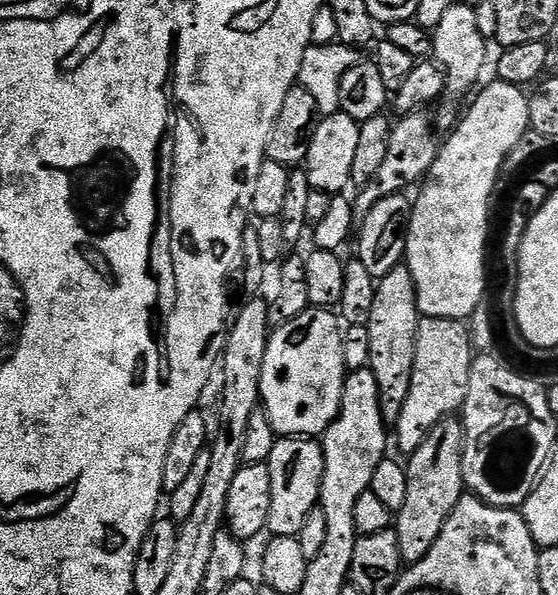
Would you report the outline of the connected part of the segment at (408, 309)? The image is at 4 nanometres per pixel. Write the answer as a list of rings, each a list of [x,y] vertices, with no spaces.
[[[399,266],[377,281],[376,302],[372,302],[372,318],[365,324],[370,347],[370,372],[376,378],[380,390],[380,410],[387,425],[397,425],[400,410],[404,410],[404,398],[408,398],[408,386],[412,386],[412,366],[416,354],[416,330],[420,313],[418,295],[410,269]]]

